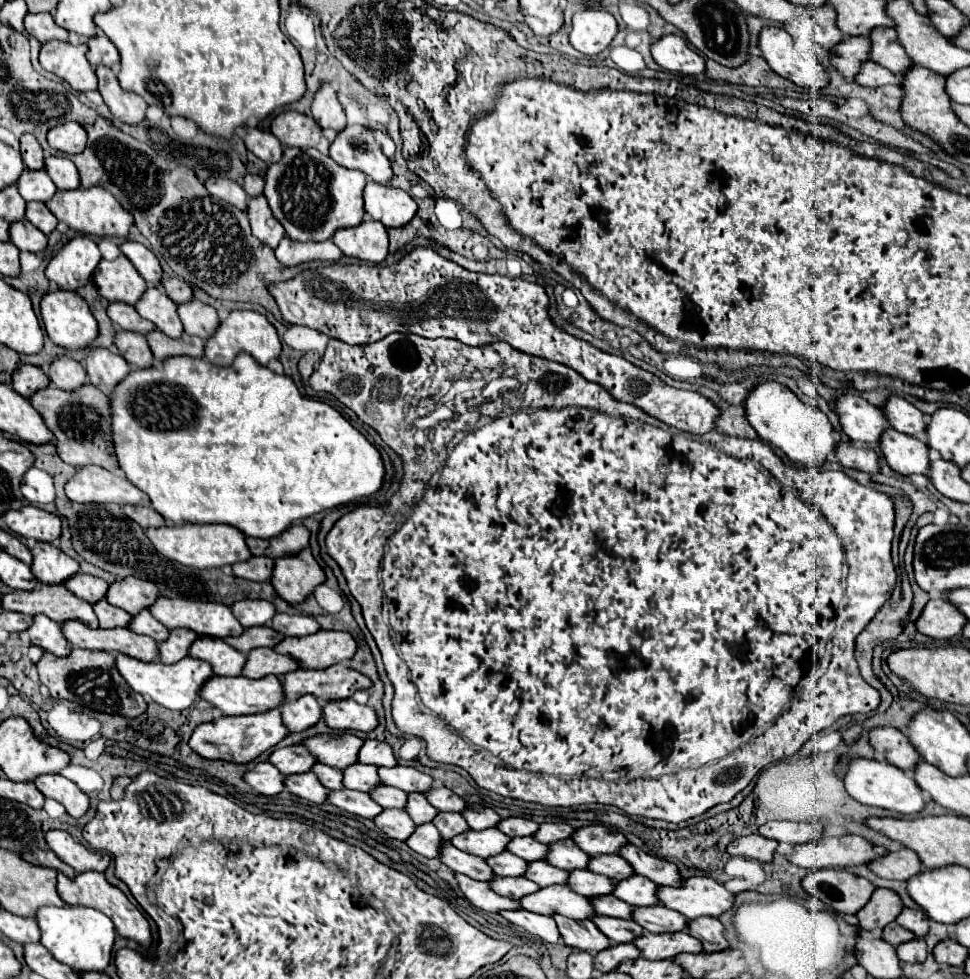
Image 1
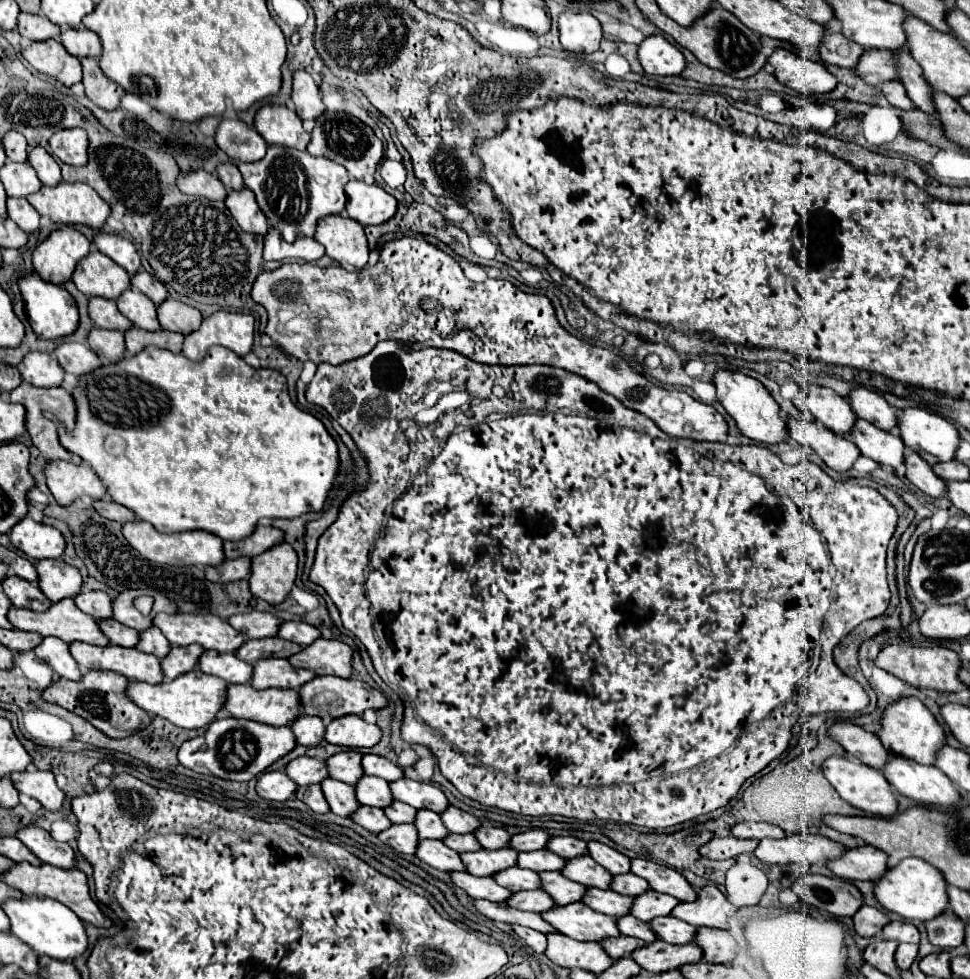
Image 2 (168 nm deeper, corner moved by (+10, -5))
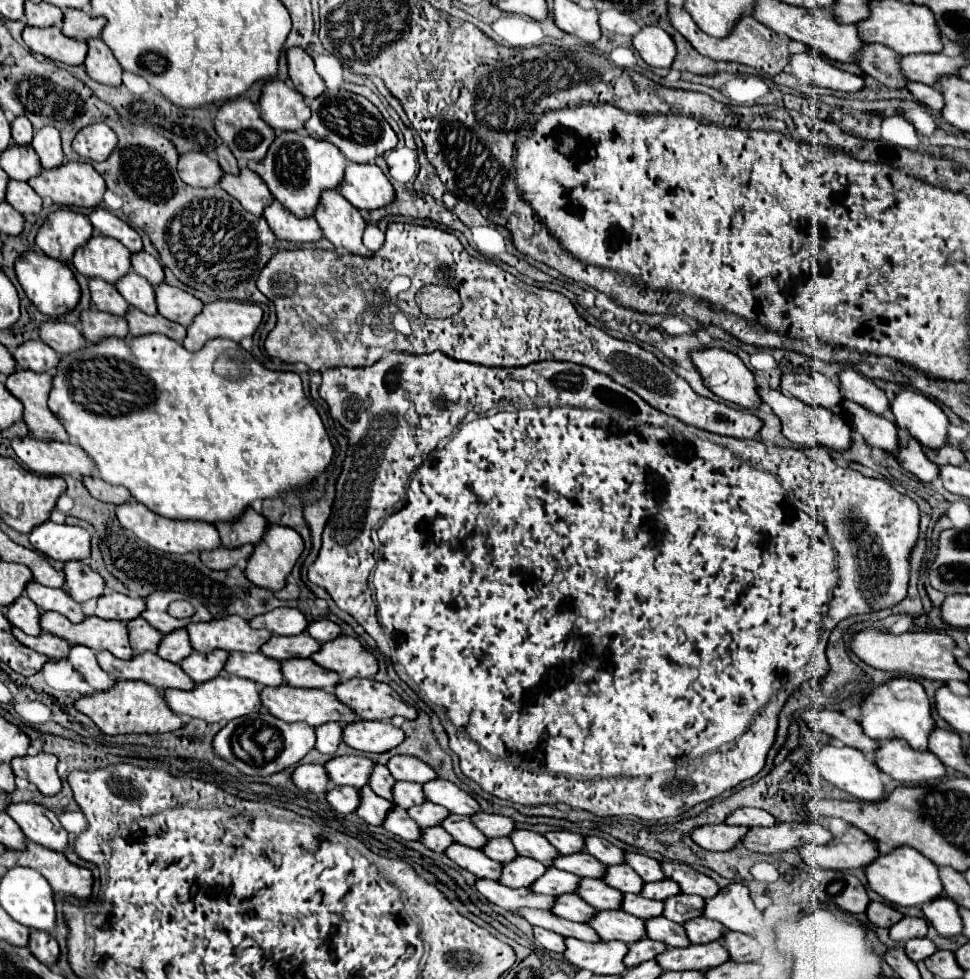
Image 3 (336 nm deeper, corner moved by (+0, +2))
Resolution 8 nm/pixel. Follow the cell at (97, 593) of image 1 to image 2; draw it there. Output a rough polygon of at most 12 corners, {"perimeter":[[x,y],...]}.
{"perimeter":[[81,591],[77,607],[97,621],[113,617],[113,597]]}

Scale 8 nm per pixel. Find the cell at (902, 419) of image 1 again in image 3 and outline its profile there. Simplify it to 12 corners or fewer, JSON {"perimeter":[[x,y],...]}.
{"perimeter":[[853,368],[839,374],[847,400],[887,414],[887,394]]}

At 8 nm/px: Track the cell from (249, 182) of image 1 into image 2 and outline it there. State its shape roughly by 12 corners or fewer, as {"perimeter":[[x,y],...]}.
{"perimeter":[[221,163],[217,177],[227,189],[245,187],[237,165]]}

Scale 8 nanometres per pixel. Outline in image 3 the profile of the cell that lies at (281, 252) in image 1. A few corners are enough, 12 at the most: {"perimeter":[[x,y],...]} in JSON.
{"perimeter":[[277,204],[263,218],[279,240],[313,244],[323,238],[315,218],[295,218]]}

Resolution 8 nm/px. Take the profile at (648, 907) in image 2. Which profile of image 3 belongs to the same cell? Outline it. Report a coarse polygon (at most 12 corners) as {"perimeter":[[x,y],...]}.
{"perimeter":[[679,894],[667,898],[663,916],[687,922],[701,916],[701,896]]}

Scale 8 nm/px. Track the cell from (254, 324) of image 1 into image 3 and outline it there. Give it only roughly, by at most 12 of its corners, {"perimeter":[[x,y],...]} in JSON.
{"perimeter":[[251,302],[205,304],[183,346],[197,352],[213,338],[241,342],[263,310]]}

